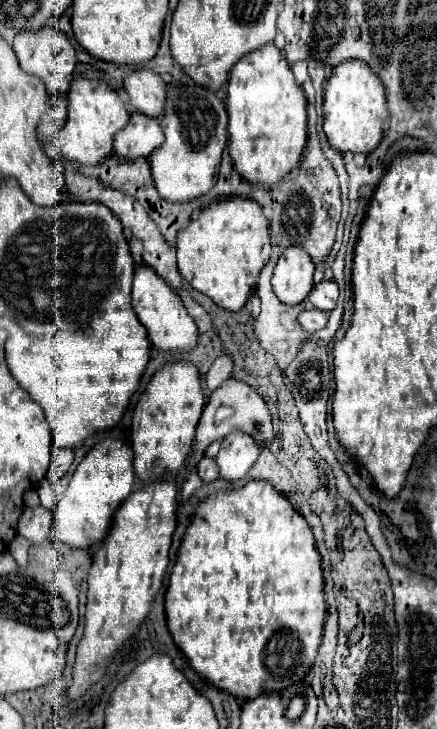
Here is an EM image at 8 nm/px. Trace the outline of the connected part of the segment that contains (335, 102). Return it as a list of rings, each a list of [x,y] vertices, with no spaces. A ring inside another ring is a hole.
[[[344,60],[324,86],[324,132],[328,144],[342,152],[370,154],[382,138],[382,120],[388,116],[384,86],[372,68],[362,60]]]

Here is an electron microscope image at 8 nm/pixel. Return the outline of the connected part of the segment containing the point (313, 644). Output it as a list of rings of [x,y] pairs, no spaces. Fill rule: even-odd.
[[[250,480],[238,490],[218,490],[206,496],[190,516],[182,536],[164,608],[174,642],[186,654],[190,666],[212,686],[248,700],[298,682],[316,658],[326,612],[320,554],[308,522],[266,480]]]

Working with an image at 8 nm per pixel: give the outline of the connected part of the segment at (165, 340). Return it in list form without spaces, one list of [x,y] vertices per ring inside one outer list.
[[[146,262],[136,264],[134,288],[132,288],[132,308],[138,314],[140,322],[148,330],[150,342],[160,350],[190,350],[196,344],[198,328],[188,316],[176,290]]]

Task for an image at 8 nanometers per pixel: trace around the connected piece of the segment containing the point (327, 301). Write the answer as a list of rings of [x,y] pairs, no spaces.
[[[322,280],[310,294],[308,300],[322,312],[334,310],[338,302],[338,284],[334,280]]]

